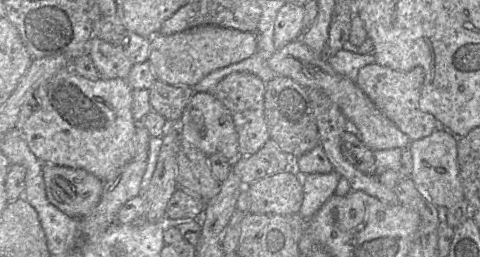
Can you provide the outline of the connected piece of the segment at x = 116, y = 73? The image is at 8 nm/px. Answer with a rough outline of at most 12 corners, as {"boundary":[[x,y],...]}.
{"boundary":[[97,37],[89,54],[103,79],[127,79],[134,65],[122,45]]}

